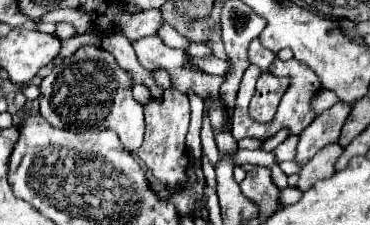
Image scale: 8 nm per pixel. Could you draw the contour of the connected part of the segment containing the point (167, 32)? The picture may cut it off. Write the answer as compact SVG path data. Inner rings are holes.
M164 21L157 34L164 41L164 43L170 47L185 50L192 44L190 39L178 33L166 21Z

